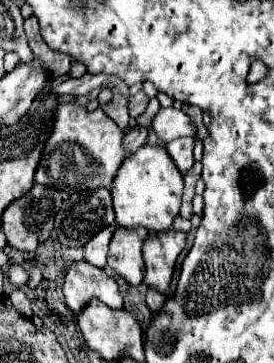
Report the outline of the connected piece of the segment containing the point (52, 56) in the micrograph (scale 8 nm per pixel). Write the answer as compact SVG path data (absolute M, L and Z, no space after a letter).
M34 16L26 18L24 20L24 30L26 30L26 38L30 42L30 48L34 52L34 58L40 60L52 78L58 78L58 76L64 76L70 72L70 66L74 64L72 56L68 54L60 54L60 52L54 52L46 46L46 42L42 40L40 36L40 30L38 30L38 20Z

